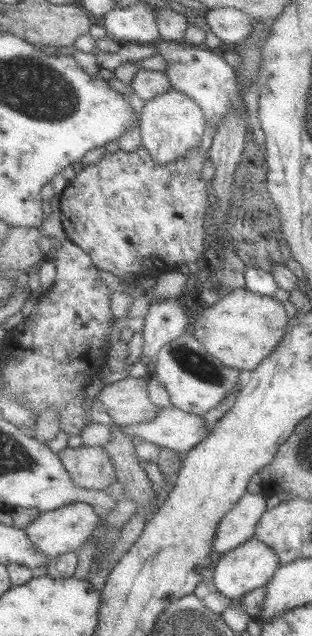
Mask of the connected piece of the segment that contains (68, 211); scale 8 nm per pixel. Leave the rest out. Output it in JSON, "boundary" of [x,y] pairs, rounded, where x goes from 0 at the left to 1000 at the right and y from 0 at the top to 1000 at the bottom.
{"boundary":[[[449,228],[436,239],[410,239],[388,233],[359,242],[340,239],[311,256],[276,259],[260,269],[247,270],[234,285],[212,289],[192,307],[196,346],[215,374],[237,379],[256,390],[282,395],[314,423],[356,428],[410,445],[423,440],[449,440],[478,448],[516,431],[558,425],[580,415],[635,410],[654,399],[654,387],[660,387],[660,358],[654,358],[660,340],[667,340],[667,335],[679,336],[683,327],[679,286],[647,281],[647,267],[654,267],[660,250],[654,236],[641,230],[612,233],[587,247],[567,248],[548,256],[500,255],[484,239],[462,228]]]}

